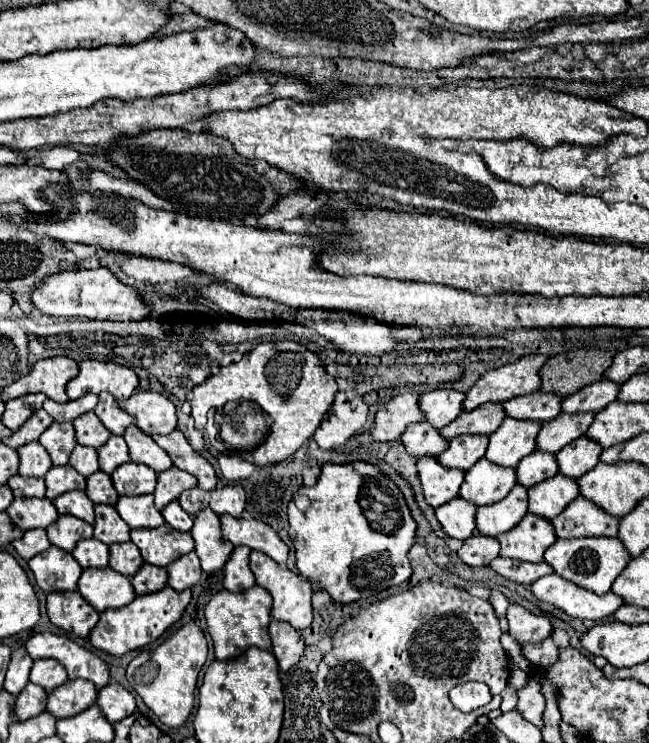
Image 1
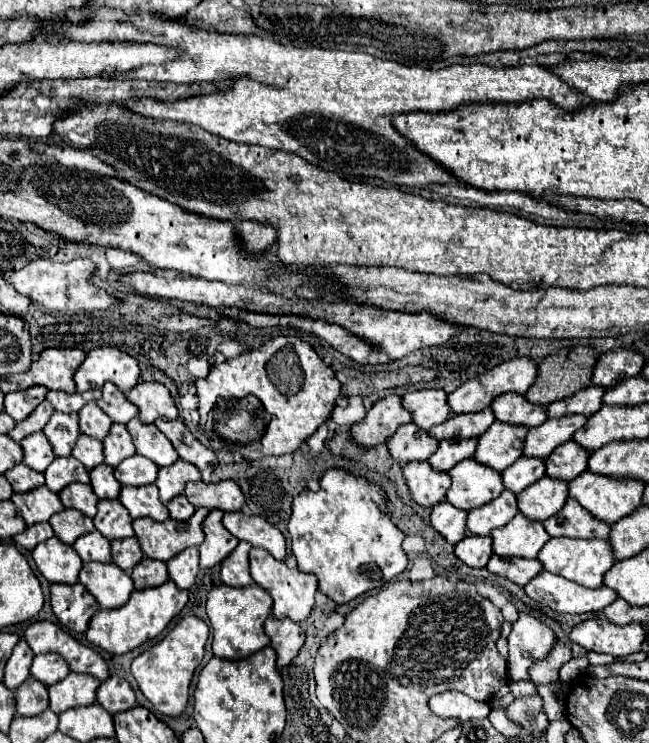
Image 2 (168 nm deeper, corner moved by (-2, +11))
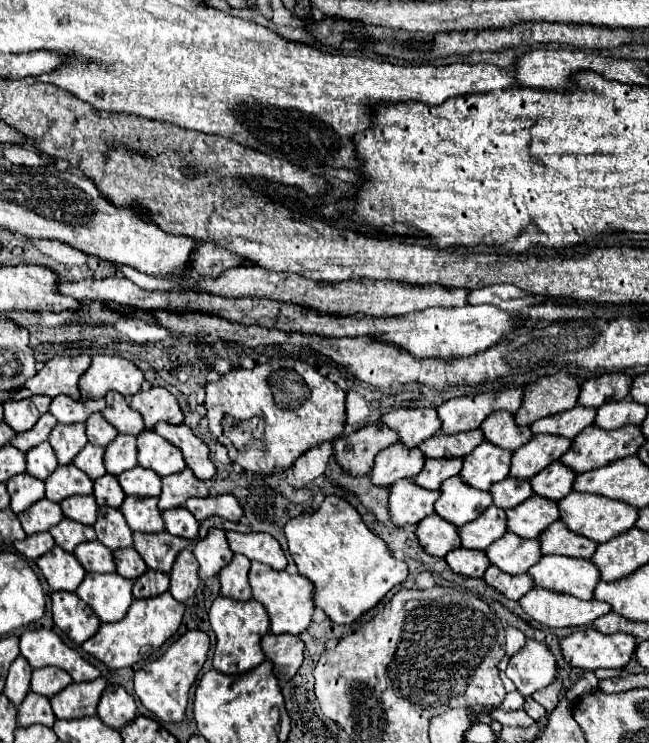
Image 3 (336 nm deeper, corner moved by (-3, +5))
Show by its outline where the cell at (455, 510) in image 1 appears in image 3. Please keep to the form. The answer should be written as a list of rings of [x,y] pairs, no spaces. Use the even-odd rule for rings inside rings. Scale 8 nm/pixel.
[[[436,514],[424,518],[416,528],[418,544],[436,558],[444,558],[450,550],[458,548],[458,528],[450,526],[448,522],[442,522]]]

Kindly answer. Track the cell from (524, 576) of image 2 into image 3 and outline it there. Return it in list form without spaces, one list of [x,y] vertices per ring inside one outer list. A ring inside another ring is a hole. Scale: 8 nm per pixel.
[[[490,566],[486,570],[484,582],[488,586],[496,588],[500,594],[504,594],[508,600],[520,600],[528,590],[534,588],[534,582],[530,582],[528,574],[512,576],[512,574],[506,574],[506,572],[498,570],[496,566]]]

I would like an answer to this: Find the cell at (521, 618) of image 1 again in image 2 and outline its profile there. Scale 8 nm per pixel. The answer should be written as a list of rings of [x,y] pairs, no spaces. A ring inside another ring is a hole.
[[[519,612],[509,634],[509,676],[511,680],[529,680],[529,666],[549,654],[555,644],[555,634],[539,618]]]

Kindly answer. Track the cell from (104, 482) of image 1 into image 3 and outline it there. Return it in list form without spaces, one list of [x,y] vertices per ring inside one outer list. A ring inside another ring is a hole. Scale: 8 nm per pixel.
[[[106,474],[106,476],[102,476],[94,482],[94,498],[96,498],[98,506],[120,508],[126,494],[122,492],[122,488],[118,484],[118,478],[112,476],[112,474]]]

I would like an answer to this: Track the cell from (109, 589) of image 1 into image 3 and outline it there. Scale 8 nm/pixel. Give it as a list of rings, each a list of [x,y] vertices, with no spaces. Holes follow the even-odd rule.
[[[88,572],[76,594],[98,614],[102,622],[122,620],[132,604],[132,582],[120,574]]]

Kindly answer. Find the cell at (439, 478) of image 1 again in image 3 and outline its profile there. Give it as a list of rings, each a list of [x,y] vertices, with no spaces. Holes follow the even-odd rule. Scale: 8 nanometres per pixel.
[[[406,478],[406,482],[398,482],[398,486],[390,488],[388,498],[388,514],[394,526],[402,528],[408,524],[418,524],[426,516],[434,514],[434,502],[438,500],[438,492],[422,490],[414,486]]]

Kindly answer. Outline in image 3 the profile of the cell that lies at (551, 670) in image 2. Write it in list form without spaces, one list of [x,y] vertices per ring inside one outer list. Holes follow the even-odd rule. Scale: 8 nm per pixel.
[[[554,680],[550,686],[546,686],[544,690],[538,690],[538,692],[534,692],[532,694],[532,698],[538,702],[538,704],[542,704],[544,708],[546,708],[546,712],[552,712],[554,708],[556,708],[556,704],[560,702],[560,698],[562,698],[562,682],[560,680]]]

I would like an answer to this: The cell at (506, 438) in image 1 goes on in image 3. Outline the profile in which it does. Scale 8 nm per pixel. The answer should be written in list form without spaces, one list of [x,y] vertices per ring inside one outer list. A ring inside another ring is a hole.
[[[482,442],[464,456],[464,466],[458,476],[472,488],[488,490],[492,484],[504,480],[508,472],[510,454],[506,454],[506,450],[498,450],[498,446],[490,446],[490,442]]]

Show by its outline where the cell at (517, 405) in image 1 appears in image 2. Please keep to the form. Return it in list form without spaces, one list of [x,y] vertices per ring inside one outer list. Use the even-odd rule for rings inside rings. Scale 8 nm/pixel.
[[[509,392],[505,396],[497,396],[491,404],[495,418],[507,424],[521,424],[521,426],[539,426],[547,420],[547,406],[531,404],[523,394]]]

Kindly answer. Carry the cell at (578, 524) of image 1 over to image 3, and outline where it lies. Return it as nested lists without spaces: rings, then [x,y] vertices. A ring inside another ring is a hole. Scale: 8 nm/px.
[[[562,522],[550,524],[540,534],[540,552],[542,554],[558,554],[558,556],[570,556],[570,558],[582,558],[590,560],[590,556],[596,550],[596,542],[590,542],[588,538],[582,538],[580,534],[574,534],[562,526]]]

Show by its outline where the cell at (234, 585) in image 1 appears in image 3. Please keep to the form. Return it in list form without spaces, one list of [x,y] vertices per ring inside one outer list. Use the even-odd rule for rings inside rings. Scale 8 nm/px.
[[[234,554],[232,562],[220,570],[220,596],[246,602],[250,600],[250,584],[248,584],[250,560],[242,554]]]

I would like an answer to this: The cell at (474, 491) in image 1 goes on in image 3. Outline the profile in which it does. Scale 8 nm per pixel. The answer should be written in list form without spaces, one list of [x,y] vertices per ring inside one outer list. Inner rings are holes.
[[[456,476],[442,482],[440,498],[434,504],[434,512],[454,526],[464,526],[476,520],[490,504],[490,492],[474,490]]]

